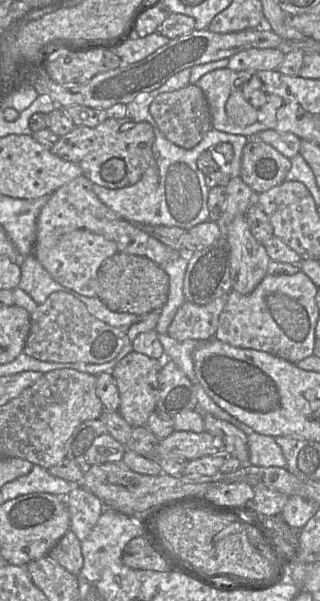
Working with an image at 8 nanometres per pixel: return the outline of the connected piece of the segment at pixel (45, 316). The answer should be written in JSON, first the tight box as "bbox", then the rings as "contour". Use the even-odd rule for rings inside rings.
{"bbox":[23,291,160,363],"contour":[[[56,291],[30,315],[30,330],[23,352],[46,362],[106,363],[114,359],[140,333],[156,330],[159,317],[160,311],[153,311],[137,315],[136,319],[127,325],[113,327],[91,315],[86,306],[73,295]]]}

